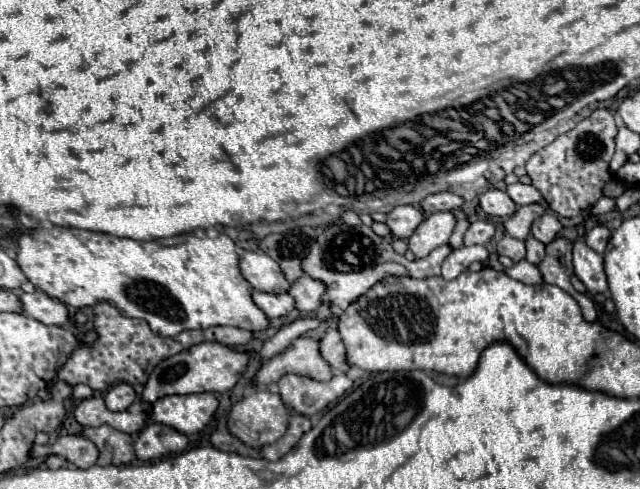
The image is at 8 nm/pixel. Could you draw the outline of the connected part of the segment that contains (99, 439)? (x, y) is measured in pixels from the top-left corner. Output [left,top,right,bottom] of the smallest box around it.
[81,426,135,466]

